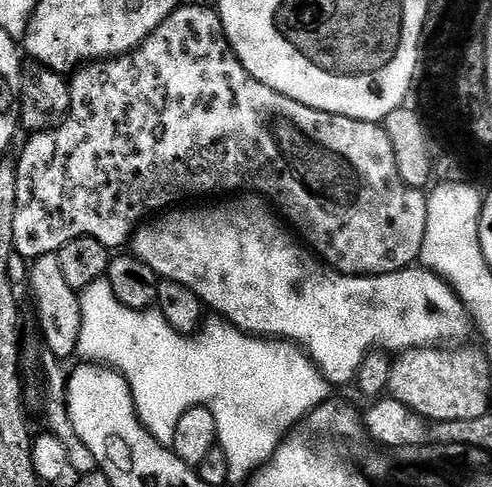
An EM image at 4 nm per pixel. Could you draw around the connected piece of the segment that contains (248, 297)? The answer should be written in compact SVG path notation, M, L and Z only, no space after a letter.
M225 202L214 203L214 204L217 204L214 206L214 208L197 208L194 210L194 212L181 212L185 210L169 210L169 211L166 211L164 215L160 217L160 219L158 219L158 220L162 219L161 221L158 222L158 224L153 224L149 222L142 224L141 227L137 229L135 233L135 239L132 241L132 244L131 244L132 255L136 256L137 259L143 261L145 265L148 266L148 268L150 268L150 270L153 271L155 275L158 276L162 281L169 281L171 283L179 283L183 287L189 288L191 291L193 291L197 295L198 299L201 301L201 303L204 305L206 309L211 310L211 308L214 308L214 310L217 311L214 313L216 313L216 315L220 317L220 319L232 324L233 327L239 329L241 332L247 332L249 333L249 335L256 336L258 338L280 338L288 343L296 344L297 347L300 348L301 351L304 352L305 355L308 356L309 359L313 361L313 364L316 366L316 368L318 368L319 371L325 375L325 379L329 381L330 385L333 385L333 386L337 386L337 384L352 385L354 381L356 381L357 371L359 370L359 366L361 365L362 362L364 362L366 356L370 355L371 350L380 350L382 353L385 353L385 354L400 354L402 352L409 352L413 348L439 348L442 346L457 346L457 345L460 345L462 342L468 341L465 339L467 339L469 336L469 326L471 328L471 317L469 314L469 310L468 308L465 307L464 302L462 302L462 300L459 299L459 297L457 297L456 292L453 291L453 287L451 287L446 280L441 279L441 277L438 276L436 272L430 272L429 269L424 266L410 266L408 268L400 268L400 270L397 272L390 272L388 274L378 274L375 276L344 276L344 274L342 274L341 272L334 272L333 269L330 268L328 264L318 259L318 257L314 255L312 251L306 250L304 247L302 247L302 245L298 243L298 241L294 239L294 237L290 235L288 231L286 231L287 233L285 233L284 230L281 229L282 221L278 219L276 215L274 215L275 217L273 217L271 213L264 212L263 209L256 208L256 206L253 204L221 204L221 203L225 203Z

